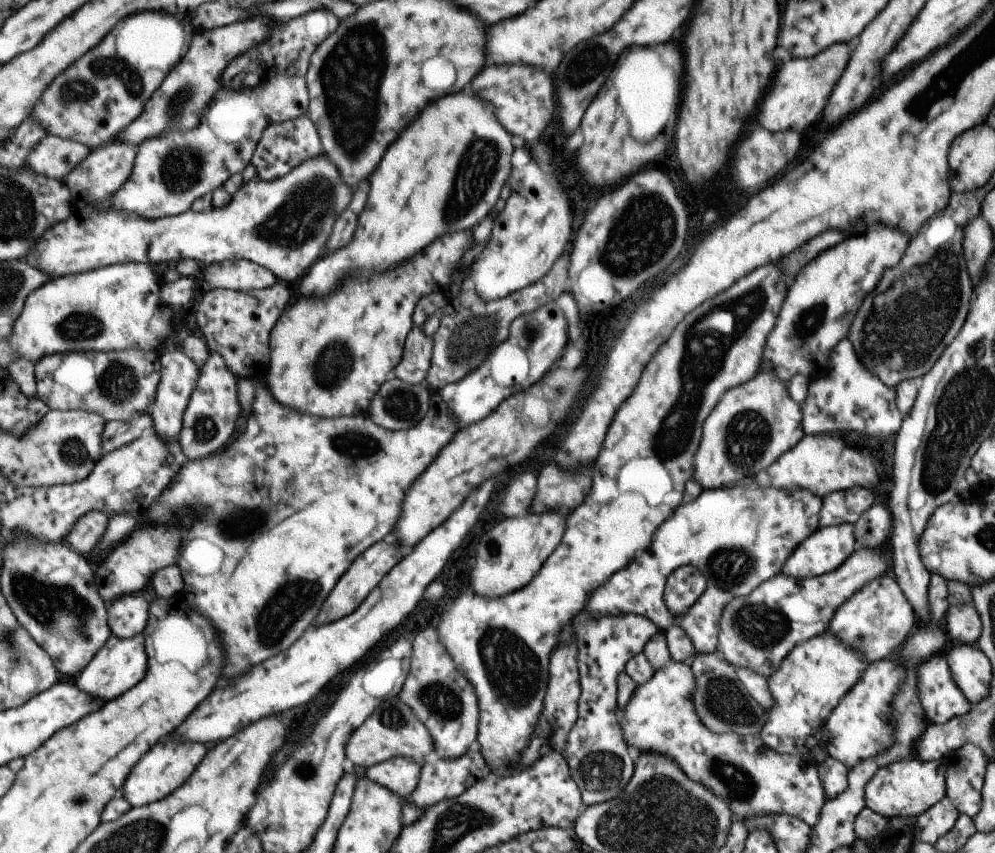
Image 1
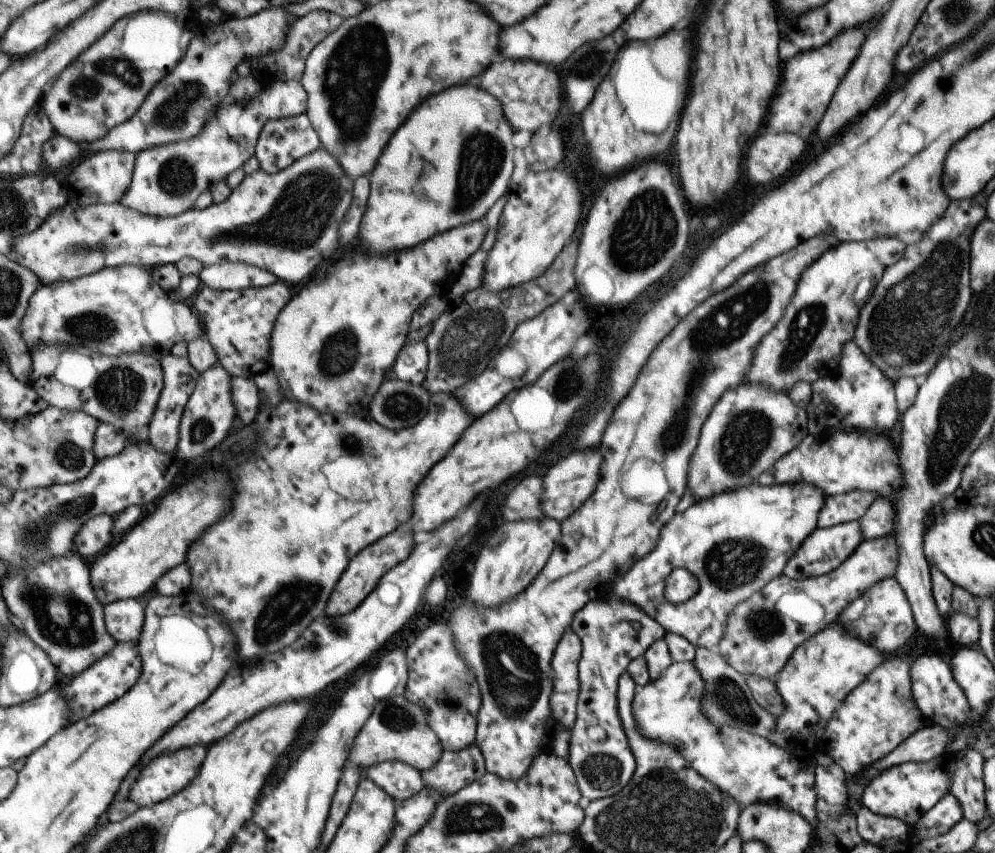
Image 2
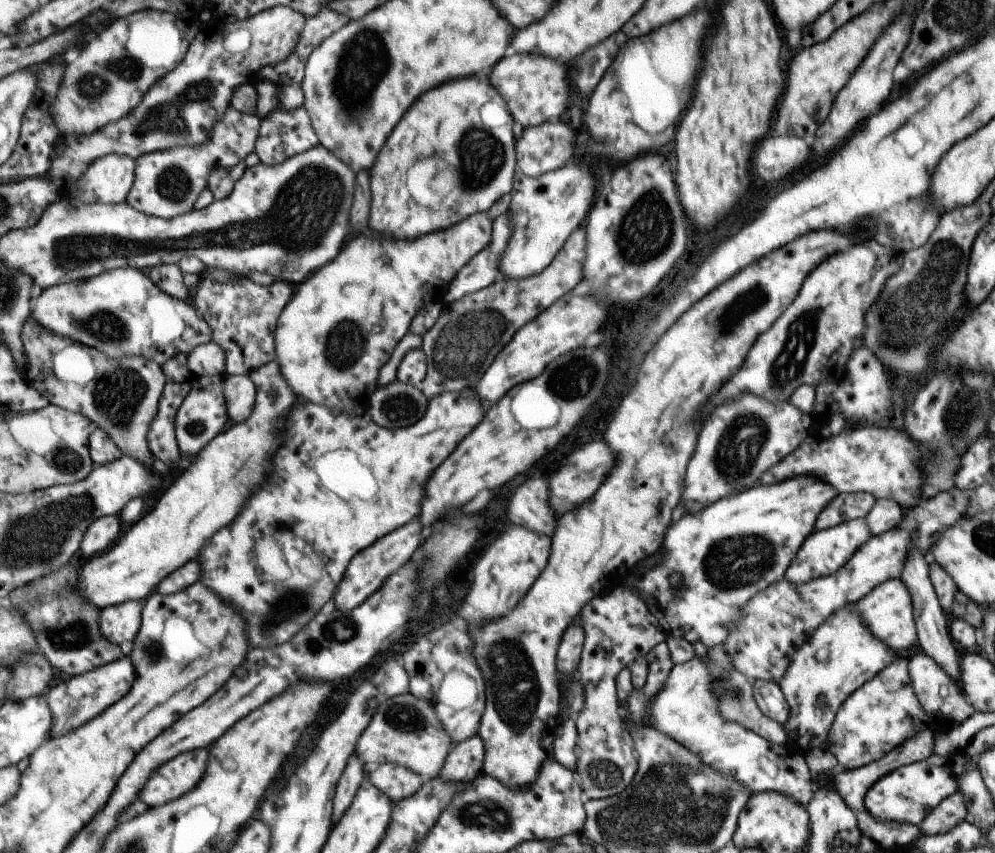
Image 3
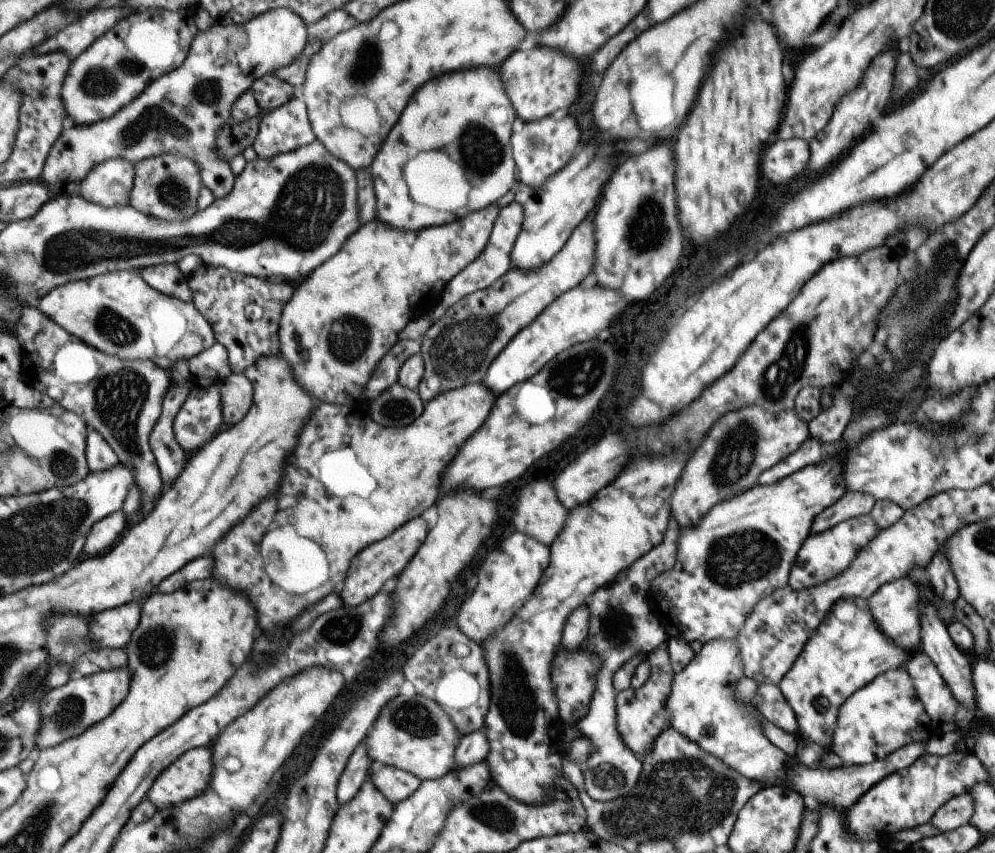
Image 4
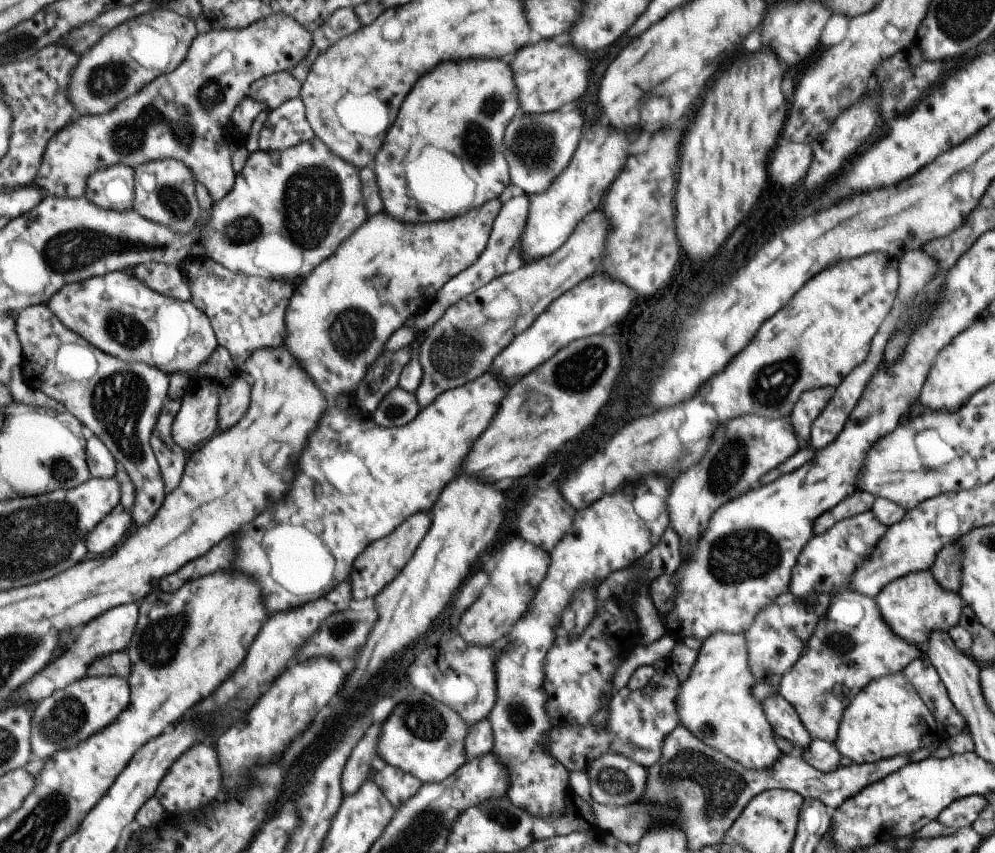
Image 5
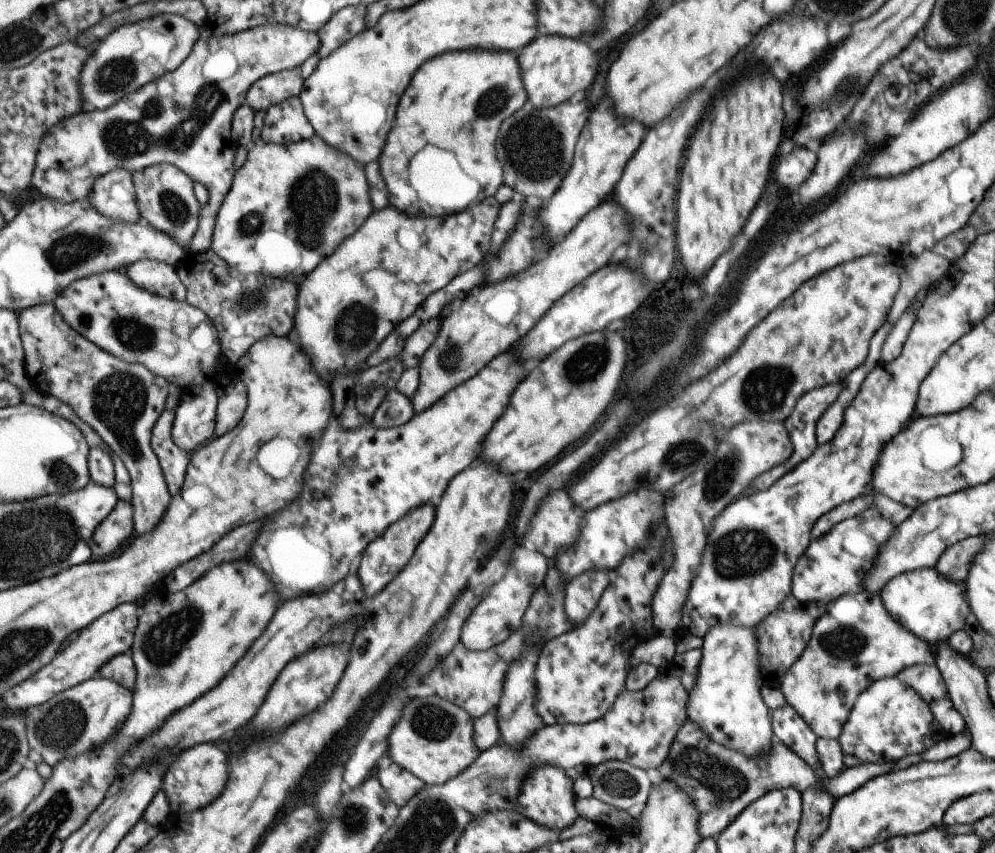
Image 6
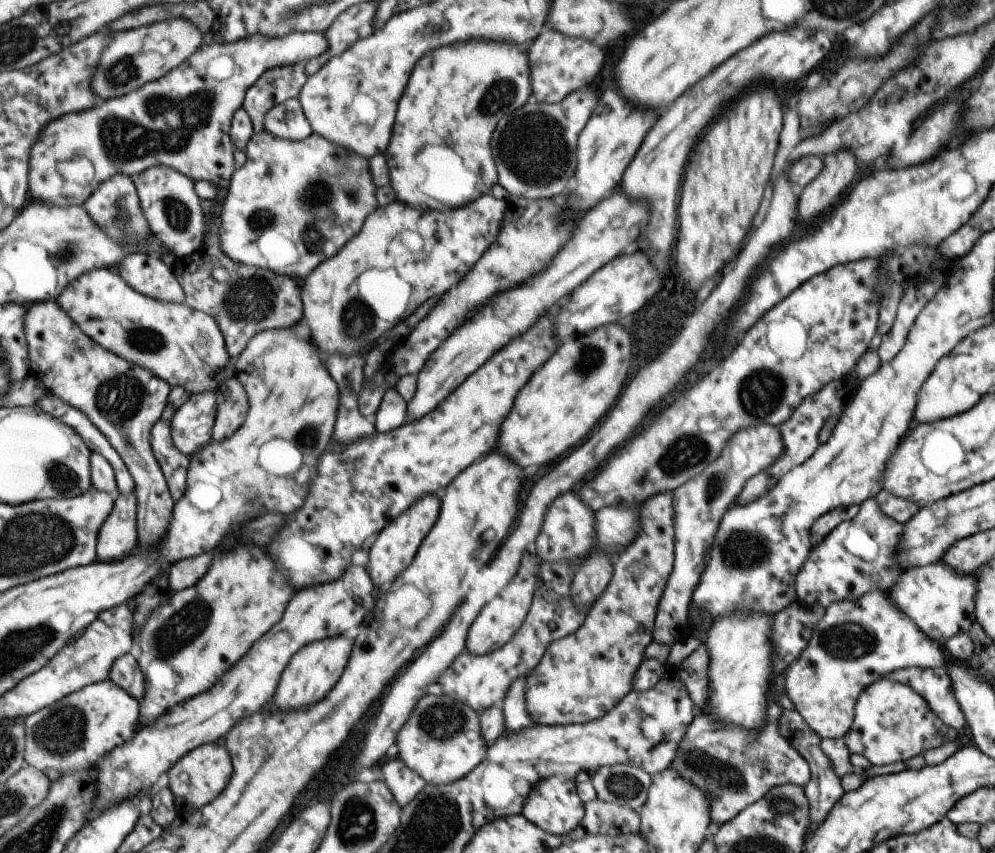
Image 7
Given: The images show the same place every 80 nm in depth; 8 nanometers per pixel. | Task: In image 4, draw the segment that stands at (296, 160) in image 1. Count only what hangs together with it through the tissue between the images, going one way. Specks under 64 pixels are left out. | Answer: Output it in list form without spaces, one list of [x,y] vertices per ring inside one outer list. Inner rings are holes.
[[[291,99],[283,107],[261,116],[253,147],[257,156],[270,159],[297,150],[317,140],[304,100]]]

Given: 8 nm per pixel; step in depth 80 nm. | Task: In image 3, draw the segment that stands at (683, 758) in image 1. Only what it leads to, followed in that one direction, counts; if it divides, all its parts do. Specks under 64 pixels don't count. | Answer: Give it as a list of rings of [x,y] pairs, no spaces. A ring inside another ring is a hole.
[[[723,644],[709,647],[702,657],[694,655],[683,664],[672,665],[665,686],[650,699],[649,728],[669,735],[701,759],[702,765],[741,783],[750,796],[758,792],[775,791],[803,806],[807,805],[812,798],[814,784],[813,775],[805,765],[804,754],[771,744],[752,730],[725,720],[720,715],[714,695],[714,681],[722,679],[731,670],[734,670],[732,660]]]

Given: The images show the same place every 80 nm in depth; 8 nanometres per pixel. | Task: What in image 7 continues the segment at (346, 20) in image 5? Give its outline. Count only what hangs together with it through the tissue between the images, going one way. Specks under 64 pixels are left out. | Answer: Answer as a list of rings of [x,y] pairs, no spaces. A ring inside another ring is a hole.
[[[380,1],[356,4],[341,13],[325,34],[329,39],[329,50],[308,61],[309,76],[317,74],[335,56],[341,56],[356,42],[369,38],[376,30],[376,14]]]

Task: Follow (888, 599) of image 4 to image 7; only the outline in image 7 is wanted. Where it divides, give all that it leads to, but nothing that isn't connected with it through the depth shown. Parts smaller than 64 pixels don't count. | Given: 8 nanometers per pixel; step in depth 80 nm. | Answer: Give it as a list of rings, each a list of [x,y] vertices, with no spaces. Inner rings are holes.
[[[941,560],[922,567],[905,568],[886,594],[893,601],[894,607],[897,607],[907,619],[912,620],[925,636],[944,644],[949,637],[957,633],[967,634],[971,624],[976,620],[976,572],[977,570],[959,574]]]

